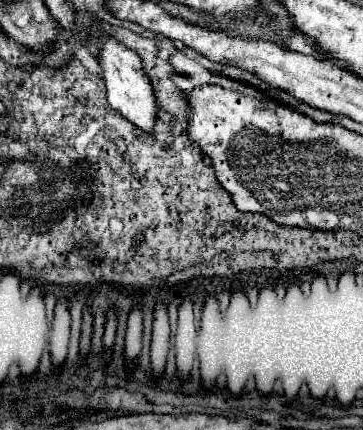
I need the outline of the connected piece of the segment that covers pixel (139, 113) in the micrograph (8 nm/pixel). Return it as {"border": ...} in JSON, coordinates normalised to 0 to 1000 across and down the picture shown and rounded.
{"border":[[[306,86],[273,91],[273,100],[278,100],[278,133],[267,142],[289,174],[300,244],[311,253],[322,253],[350,281],[361,281],[388,305],[416,314],[427,300],[427,281],[433,281],[433,230],[427,230],[421,198],[410,193],[410,179],[394,165],[394,147],[388,147],[383,128]]]}

